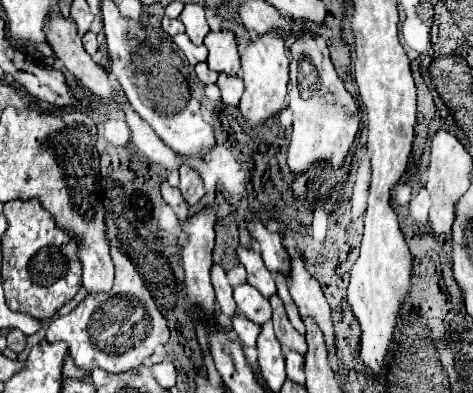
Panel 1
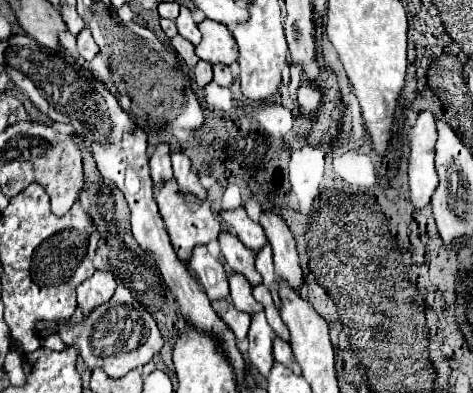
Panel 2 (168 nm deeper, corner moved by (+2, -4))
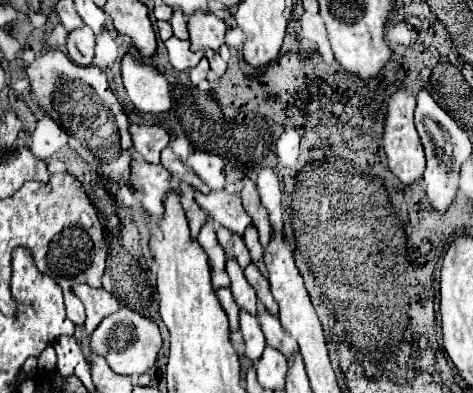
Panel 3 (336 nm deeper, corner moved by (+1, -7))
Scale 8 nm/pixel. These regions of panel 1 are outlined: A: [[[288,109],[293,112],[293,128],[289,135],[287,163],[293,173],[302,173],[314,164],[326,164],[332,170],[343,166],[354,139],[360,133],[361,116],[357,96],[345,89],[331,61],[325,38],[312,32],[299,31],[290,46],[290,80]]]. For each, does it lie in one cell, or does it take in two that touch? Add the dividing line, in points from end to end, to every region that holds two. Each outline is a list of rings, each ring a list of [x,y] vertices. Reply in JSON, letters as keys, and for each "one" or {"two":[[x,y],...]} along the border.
{"A":"one"}

